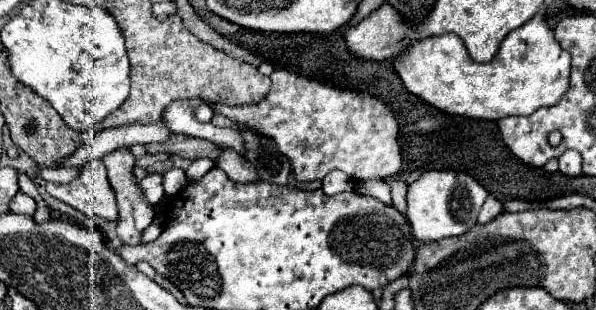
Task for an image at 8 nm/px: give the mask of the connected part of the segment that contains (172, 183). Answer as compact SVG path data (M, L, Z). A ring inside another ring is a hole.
M172 168L164 174L164 192L166 194L178 194L186 184L188 184L188 178L184 174L184 170L180 168Z

